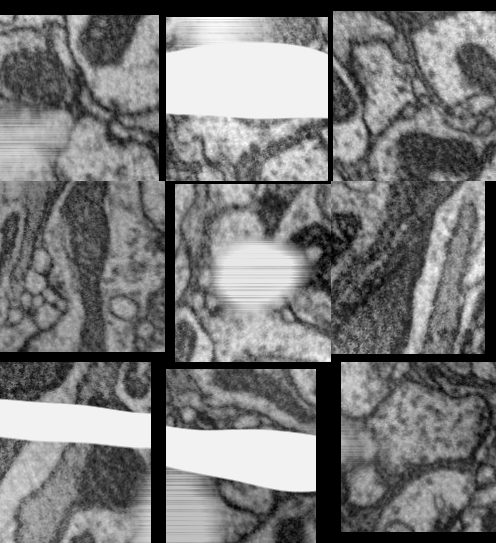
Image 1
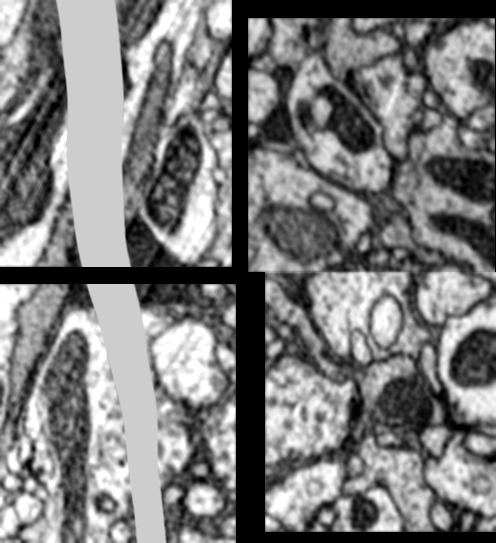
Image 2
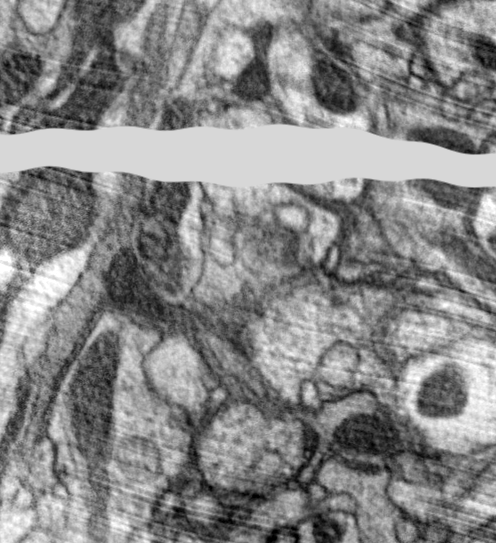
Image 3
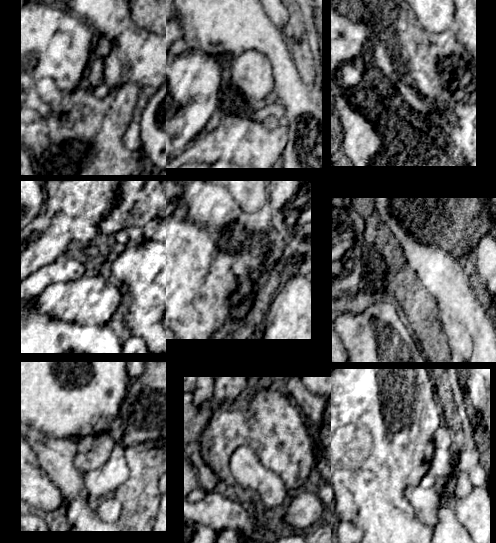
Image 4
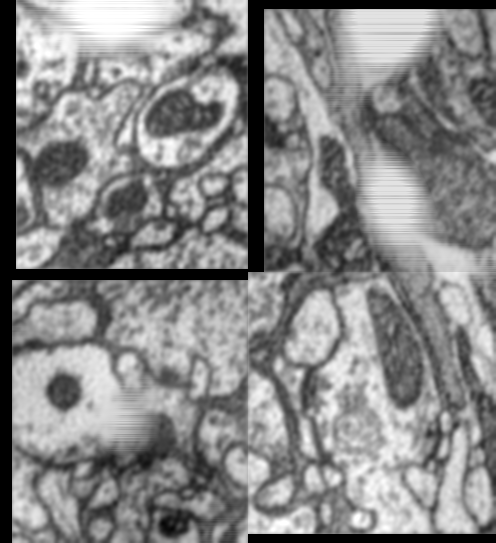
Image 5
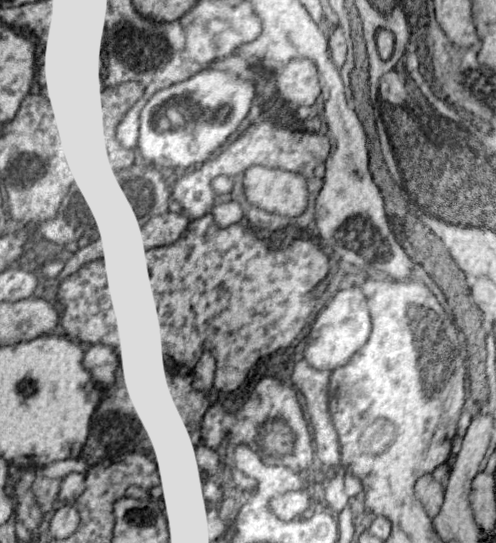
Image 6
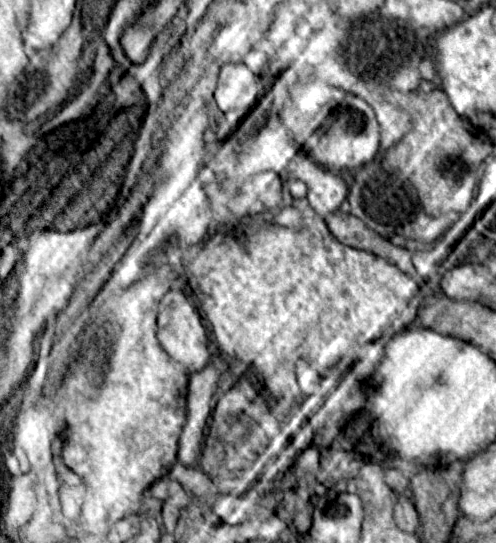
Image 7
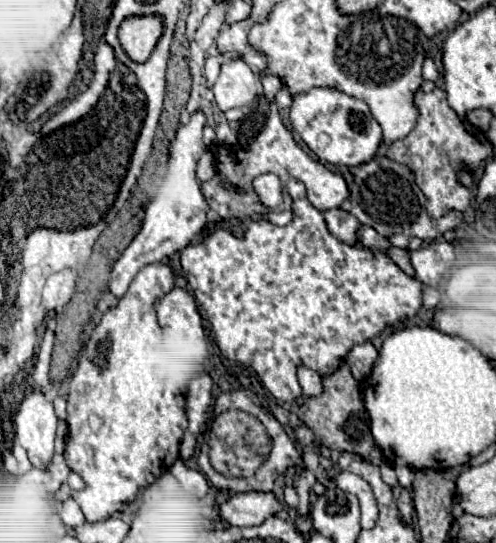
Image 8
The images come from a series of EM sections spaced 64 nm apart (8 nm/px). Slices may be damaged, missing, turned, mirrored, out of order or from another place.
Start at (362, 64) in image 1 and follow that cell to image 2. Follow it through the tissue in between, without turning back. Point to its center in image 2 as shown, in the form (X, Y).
(388, 91)

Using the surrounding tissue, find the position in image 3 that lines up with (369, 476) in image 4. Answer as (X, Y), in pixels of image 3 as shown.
(120, 487)

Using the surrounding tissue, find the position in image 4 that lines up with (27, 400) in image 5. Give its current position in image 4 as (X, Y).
(36, 379)

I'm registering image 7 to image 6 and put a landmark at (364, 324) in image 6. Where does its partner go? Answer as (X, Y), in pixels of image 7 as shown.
(160, 329)

